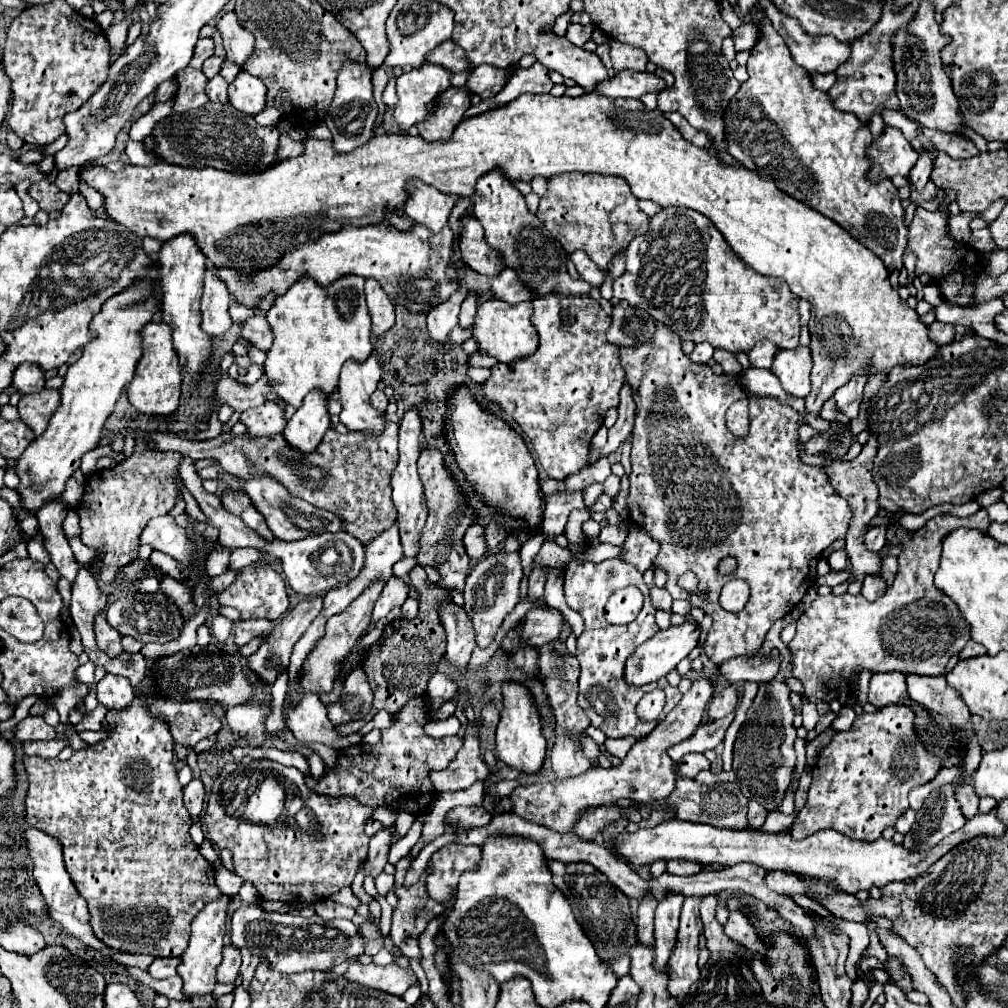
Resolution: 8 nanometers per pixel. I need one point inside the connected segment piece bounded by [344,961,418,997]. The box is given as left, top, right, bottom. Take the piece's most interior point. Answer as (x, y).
(394, 979)

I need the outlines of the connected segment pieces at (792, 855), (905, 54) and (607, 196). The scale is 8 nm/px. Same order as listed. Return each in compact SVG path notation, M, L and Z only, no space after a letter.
M994 809L990 813L976 813L962 829L944 837L934 849L926 853L910 853L904 845L894 843L892 839L876 839L876 841L858 841L846 835L840 835L834 829L824 829L814 833L806 839L792 839L792 835L778 835L778 833L760 833L756 829L718 829L712 825L698 825L690 821L664 821L652 829L638 829L636 833L620 833L614 837L614 855L626 859L634 867L652 865L658 859L686 859L698 863L722 863L726 867L752 861L762 865L764 869L786 869L790 867L798 875L818 877L826 881L834 881L842 891L856 895L860 889L882 887L890 881L906 881L922 875L932 863L936 863L942 855L946 855L952 847L970 841L974 837L1002 837L1006 825L998 821Z
M922 1L914 21L910 25L898 29L892 37L892 57L894 57L894 73L896 73L896 95L900 99L902 113L916 121L920 127L958 133L958 123L964 125L958 109L956 95L952 93L950 77L942 69L940 61L940 49L950 41L950 37L940 33L940 25L934 19L934 5L928 1Z
M570 172L550 177L548 191L540 197L536 217L562 243L566 253L582 249L600 269L606 269L610 259L626 249L630 239L650 229L650 221L638 209L638 199L630 193L626 181L610 175Z

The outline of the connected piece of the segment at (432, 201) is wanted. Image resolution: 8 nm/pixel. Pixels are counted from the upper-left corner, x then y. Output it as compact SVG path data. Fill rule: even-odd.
M410 181L406 189L410 197L404 203L404 213L416 223L422 223L438 233L448 223L454 207L454 197L444 195L422 181Z

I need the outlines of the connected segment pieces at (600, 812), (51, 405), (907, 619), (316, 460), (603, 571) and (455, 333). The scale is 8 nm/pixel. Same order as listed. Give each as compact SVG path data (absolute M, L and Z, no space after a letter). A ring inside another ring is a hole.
M598 807L598 809L586 809L582 817L578 817L578 827L574 829L582 839L596 839L598 833L610 825L614 819L624 817L624 813L618 807Z
M42 389L40 393L24 395L16 405L16 409L20 421L26 423L38 437L42 431L46 431L46 425L58 405L60 405L60 393L56 389Z
M980 509L970 517L936 515L912 537L898 527L898 539L902 541L902 553L898 555L900 569L894 585L874 603L868 603L862 595L844 593L840 597L826 595L816 597L804 615L796 621L796 637L790 641L794 655L792 675L804 683L808 701L818 705L818 713L826 715L828 691L852 689L852 673L870 669L876 671L900 671L916 675L942 675L948 659L958 655L970 641L970 625L954 605L950 597L934 587L934 573L940 563L942 539L954 529L968 527L982 533L988 531L988 513Z
M388 423L384 433L378 437L364 433L340 435L334 429L328 429L318 453L310 455L288 447L282 435L250 437L246 433L242 437L232 437L230 433L222 433L210 441L186 441L166 433L148 435L154 439L158 451L178 451L192 459L212 457L226 473L238 479L254 477L256 473L274 477L294 497L300 497L314 507L338 513L338 517L342 517L342 529L356 537L362 545L378 537L382 529L390 529L390 525L398 519L390 489L390 477L398 461L398 423Z
M572 559L566 565L566 571L564 571L564 595L566 595L568 607L578 611L584 619L584 631L576 639L576 657L580 661L580 695L578 695L578 703L590 703L594 707L594 711L604 717L604 723L598 725L598 729L602 729L606 733L606 737L626 737L626 735L632 735L636 739L646 737L660 723L660 719L678 705L678 701L682 699L682 693L678 691L678 687L672 687L666 679L650 683L650 685L642 685L642 687L626 685L626 679L624 679L626 659L630 657L630 653L638 645L642 645L644 641L654 637L654 633L658 631L658 625L654 621L654 605L650 601L648 587L642 579L642 573L634 565L630 565L622 559L608 559L608 561L602 561L602 563ZM626 585L636 585L642 591L644 607L632 623L628 623L628 625L610 625L604 619L604 605L616 589L626 587ZM654 689L662 689L666 693L664 711L660 713L660 719L642 721L636 715L638 697L642 697L642 695L646 695Z
M456 325L449 337L453 344L461 345L464 341L472 337L473 329L474 325L472 325L469 329L462 329L459 325Z

